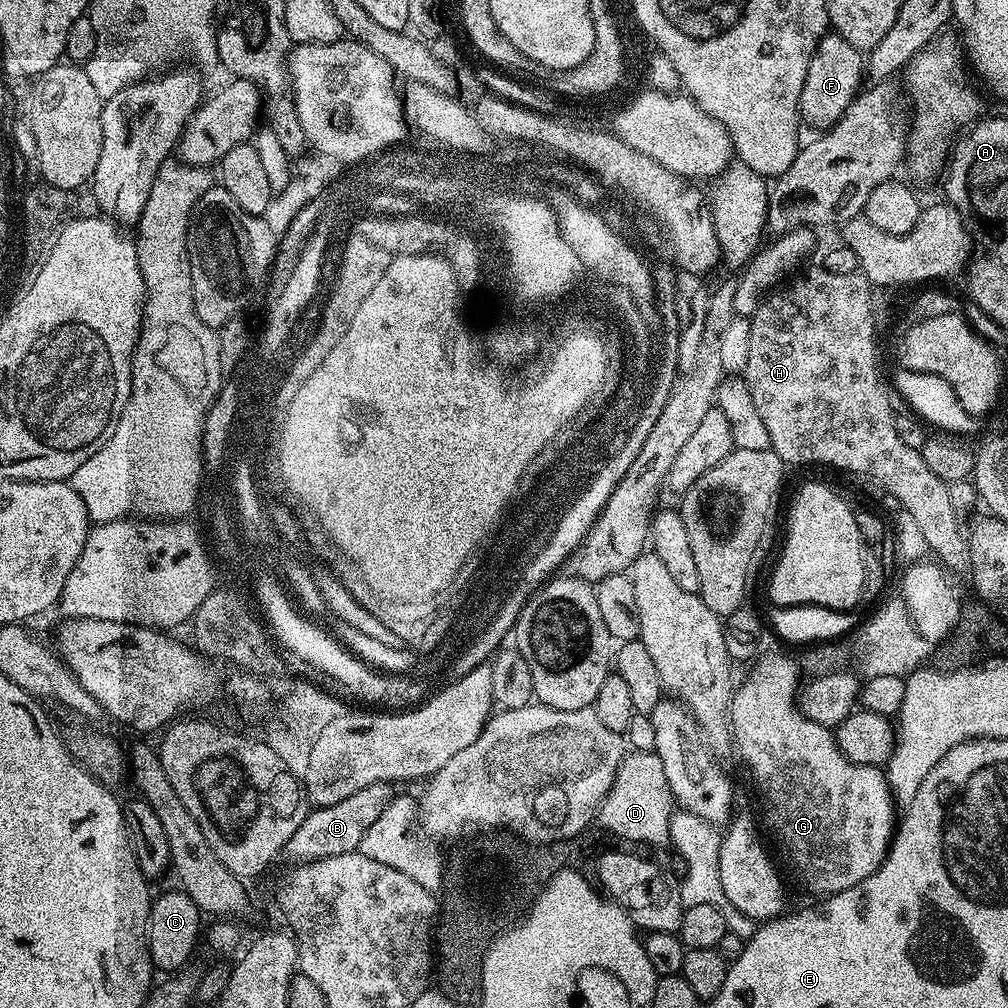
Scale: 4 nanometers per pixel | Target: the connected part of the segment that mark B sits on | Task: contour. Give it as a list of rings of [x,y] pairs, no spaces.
[[[381,782],[355,791],[342,802],[320,808],[313,807],[302,826],[294,830],[286,849],[286,856],[289,856],[292,862],[307,862],[334,858],[334,854],[350,854],[357,851],[366,830],[370,830],[370,826],[382,814],[382,810],[386,810],[388,801],[393,799],[392,788],[391,783]]]

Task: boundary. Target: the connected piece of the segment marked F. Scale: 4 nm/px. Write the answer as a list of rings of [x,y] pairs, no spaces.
[[[825,34],[818,42],[810,58],[810,70],[806,70],[806,82],[802,82],[800,95],[800,119],[805,125],[818,130],[832,129],[846,114],[847,107],[861,91],[860,79],[866,76],[866,56],[859,52],[846,38]]]

